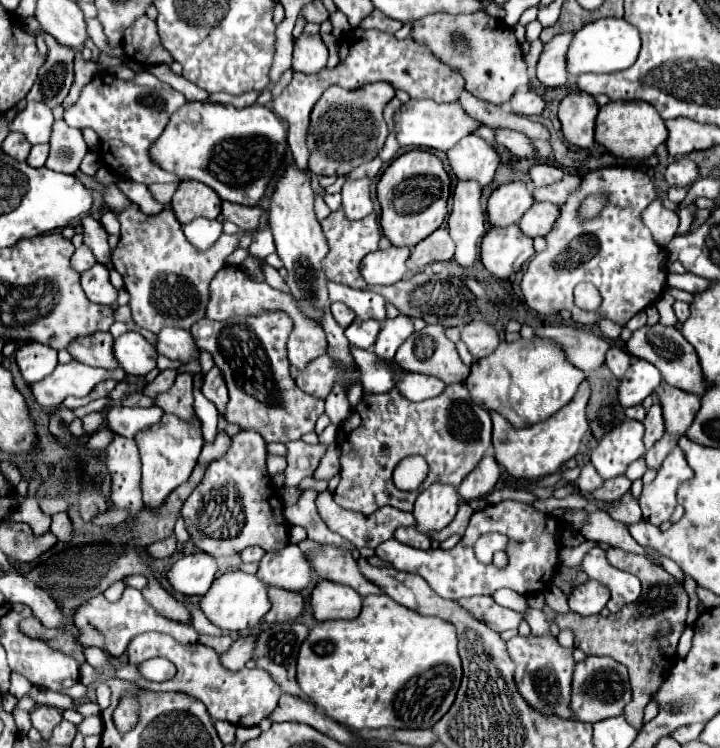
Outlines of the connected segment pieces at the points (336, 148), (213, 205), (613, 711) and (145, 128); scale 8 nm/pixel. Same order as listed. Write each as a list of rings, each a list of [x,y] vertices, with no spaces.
[[[372,82],[358,90],[344,90],[340,86],[330,86],[322,94],[322,98],[316,102],[316,106],[310,114],[306,144],[308,144],[308,152],[310,152],[308,168],[312,170],[312,174],[316,174],[316,176],[344,176],[346,172],[358,168],[360,164],[374,160],[380,154],[380,150],[384,148],[386,136],[388,136],[388,128],[386,128],[382,112],[392,98],[394,98],[394,88],[388,82]]]
[[[182,182],[172,198],[172,210],[174,210],[174,216],[180,224],[188,224],[200,216],[214,220],[220,214],[220,204],[222,204],[222,200],[216,198],[216,192],[204,184],[198,184],[198,182]]]
[[[586,656],[582,662],[576,662],[574,674],[572,674],[572,710],[576,714],[576,722],[600,722],[610,716],[620,716],[624,712],[624,706],[630,702],[630,680],[628,670],[620,662],[616,662],[610,656]]]
[[[98,72],[80,92],[76,104],[66,108],[63,118],[71,126],[83,130],[92,128],[100,136],[100,160],[112,168],[120,178],[128,178],[142,184],[174,182],[174,174],[160,170],[150,156],[148,148],[166,128],[170,116],[186,104],[182,94],[176,94],[168,84],[160,82],[150,72],[140,72],[134,80],[120,80],[110,72]]]

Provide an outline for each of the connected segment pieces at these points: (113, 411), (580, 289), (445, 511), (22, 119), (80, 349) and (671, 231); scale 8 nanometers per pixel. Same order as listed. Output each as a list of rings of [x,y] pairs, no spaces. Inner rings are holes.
[[[110,406],[106,412],[106,424],[112,432],[120,436],[134,438],[134,434],[142,428],[156,424],[162,418],[162,410],[158,406],[150,408],[126,408],[126,406]]]
[[[578,284],[574,288],[574,300],[576,306],[584,310],[596,310],[596,306],[600,304],[600,294],[592,284]]]
[[[436,482],[428,490],[424,490],[414,504],[412,510],[416,518],[414,528],[426,536],[430,532],[438,532],[452,522],[458,506],[460,506],[460,496],[456,494],[456,488]]]
[[[28,102],[28,106],[16,114],[10,130],[22,132],[32,144],[48,142],[52,130],[52,108],[46,102]]]
[[[96,332],[94,336],[86,336],[86,338],[72,342],[68,352],[74,356],[74,360],[82,364],[116,370],[120,368],[120,364],[114,358],[112,344],[114,344],[114,338],[110,332]]]
[[[656,198],[644,212],[642,212],[642,222],[652,230],[652,236],[660,246],[666,246],[678,230],[678,214],[674,210],[664,208],[662,200]]]

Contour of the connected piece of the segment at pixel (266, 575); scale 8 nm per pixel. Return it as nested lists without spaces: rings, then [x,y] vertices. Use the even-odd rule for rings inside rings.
[[[288,544],[280,552],[266,554],[258,564],[256,576],[274,588],[300,592],[310,584],[310,562],[296,544]]]

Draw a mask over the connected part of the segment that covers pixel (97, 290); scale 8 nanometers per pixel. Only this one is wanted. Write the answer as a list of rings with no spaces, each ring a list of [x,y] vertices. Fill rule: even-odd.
[[[100,264],[82,272],[82,288],[84,288],[86,296],[96,304],[112,306],[118,298],[118,290],[110,284],[108,270],[104,270],[104,266],[100,266]]]

